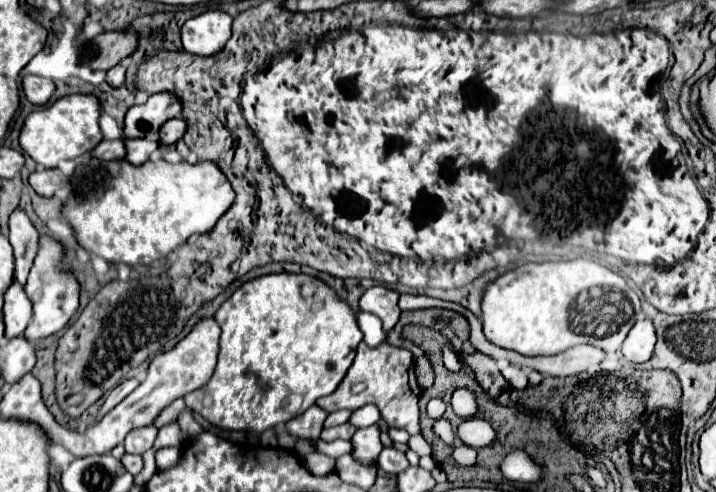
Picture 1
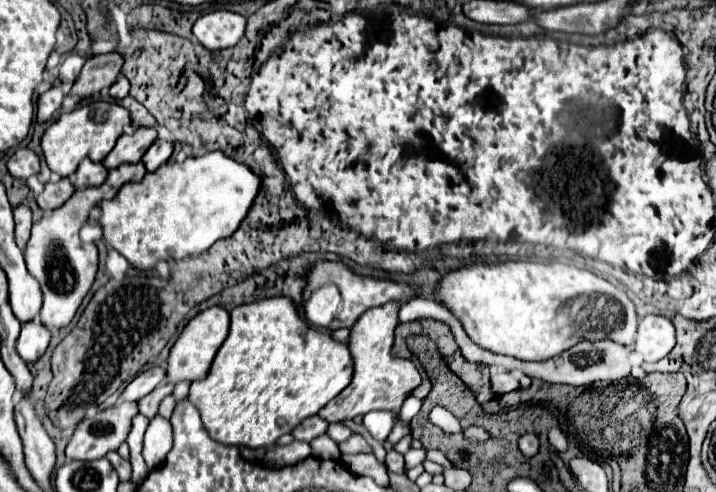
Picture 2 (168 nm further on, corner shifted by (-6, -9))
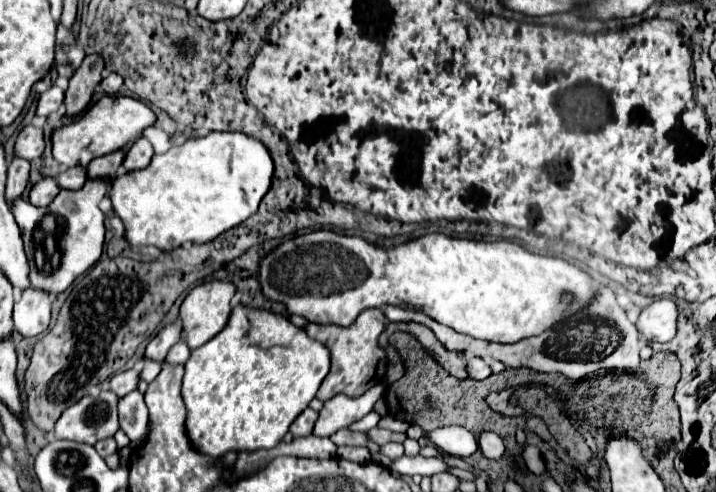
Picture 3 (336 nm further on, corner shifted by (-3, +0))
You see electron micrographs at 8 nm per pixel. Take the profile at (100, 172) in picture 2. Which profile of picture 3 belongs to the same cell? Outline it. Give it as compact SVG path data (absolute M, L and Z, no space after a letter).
M76 165L76 167L66 169L64 173L60 173L56 181L58 181L58 185L60 185L62 189L80 189L80 187L86 183L86 179L88 179L86 167Z

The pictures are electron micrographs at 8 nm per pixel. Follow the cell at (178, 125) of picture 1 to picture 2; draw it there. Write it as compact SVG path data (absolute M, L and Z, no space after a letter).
M155 140L149 146L149 150L143 154L143 160L141 162L145 164L145 170L147 172L153 172L155 168L159 168L161 164L165 164L169 160L171 152L173 152L173 144L165 142L165 140Z

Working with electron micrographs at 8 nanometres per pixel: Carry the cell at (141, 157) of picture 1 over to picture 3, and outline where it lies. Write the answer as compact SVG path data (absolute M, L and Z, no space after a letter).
M88 179L78 191L62 189L48 207L34 207L28 201L18 199L12 205L12 213L22 233L24 251L30 265L30 283L48 295L60 295L72 281L92 269L100 259L104 245L104 215L98 207L108 191L108 179Z

